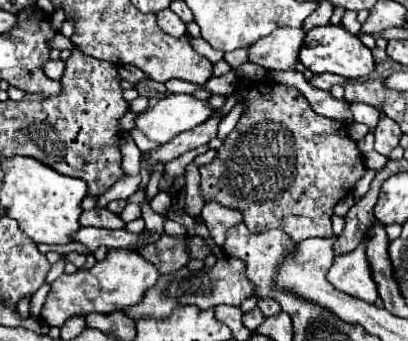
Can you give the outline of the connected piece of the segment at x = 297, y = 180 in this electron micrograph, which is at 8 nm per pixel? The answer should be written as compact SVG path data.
M276 82L252 84L250 88L244 88L236 100L244 108L236 128L218 148L216 158L200 168L200 190L204 202L214 200L226 208L240 210L244 216L244 224L250 232L278 228L284 230L294 242L302 242L314 236L330 238L330 218L334 206L352 192L354 184L366 172L362 154L356 142L348 136L348 124L316 114L296 88L280 86Z

